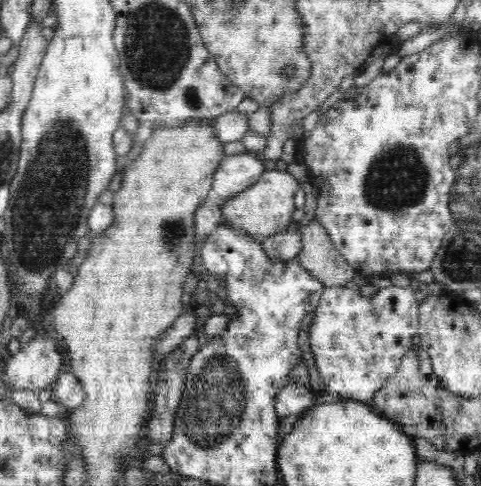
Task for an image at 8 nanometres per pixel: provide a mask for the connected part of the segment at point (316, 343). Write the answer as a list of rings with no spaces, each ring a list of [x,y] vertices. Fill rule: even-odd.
[[[388,283],[372,298],[364,298],[347,287],[325,287],[309,332],[314,363],[325,388],[338,392],[342,398],[370,403],[374,394],[386,384],[386,378],[396,374],[404,354],[414,348],[412,338],[419,335],[419,303],[410,286],[402,288]]]

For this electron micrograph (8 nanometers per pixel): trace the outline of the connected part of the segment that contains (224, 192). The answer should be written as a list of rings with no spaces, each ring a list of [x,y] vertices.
[[[252,154],[226,155],[214,172],[212,189],[222,202],[230,202],[258,182],[263,171],[262,161]]]

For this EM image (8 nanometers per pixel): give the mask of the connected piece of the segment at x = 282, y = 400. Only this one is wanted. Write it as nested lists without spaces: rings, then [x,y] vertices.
[[[288,384],[276,395],[275,407],[277,414],[281,418],[286,416],[301,415],[306,410],[310,410],[314,402],[316,391],[310,386],[295,386]]]

